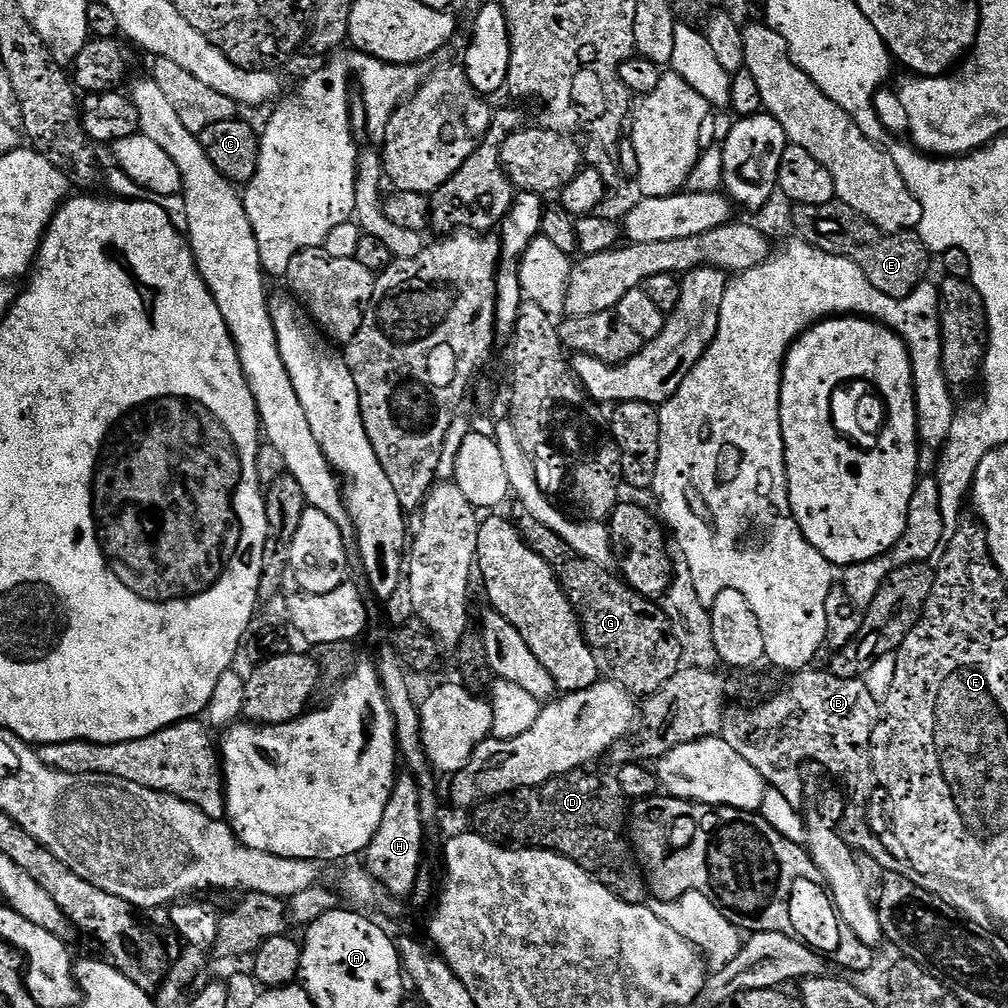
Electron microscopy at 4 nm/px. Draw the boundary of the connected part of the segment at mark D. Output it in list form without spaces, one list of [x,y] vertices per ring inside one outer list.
[[[592,770],[567,772],[565,776],[555,776],[550,782],[515,788],[491,800],[483,800],[471,809],[471,827],[476,835],[486,838],[491,844],[519,846],[522,848],[544,848],[574,861],[582,870],[590,873],[595,880],[602,882],[615,896],[631,905],[642,905],[649,901],[650,893],[644,880],[643,871],[633,856],[626,829],[628,826],[628,799],[618,786],[615,775],[603,776]]]

